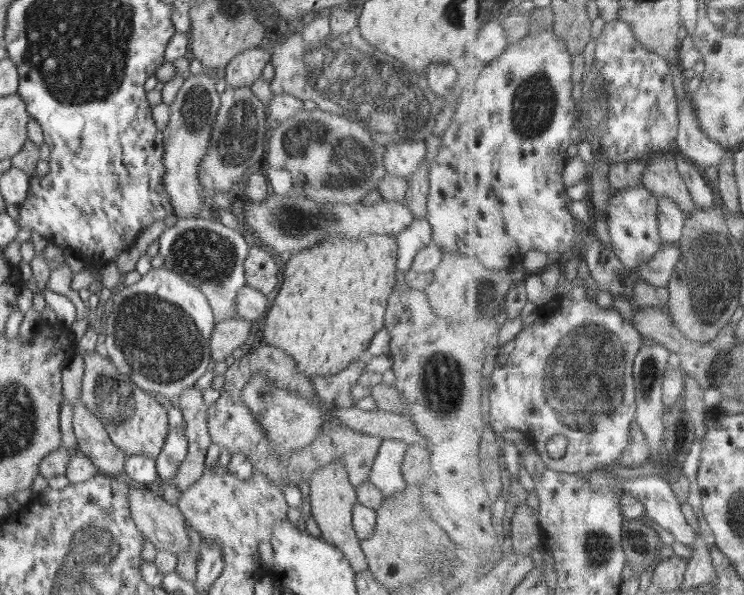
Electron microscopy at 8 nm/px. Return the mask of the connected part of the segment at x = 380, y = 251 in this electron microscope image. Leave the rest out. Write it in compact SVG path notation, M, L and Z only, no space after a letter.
M332 235L330 239L324 239L321 243L291 253L291 257L286 263L284 270L284 281L274 303L270 305L270 310L265 314L263 330L263 341L274 348L286 352L286 356L290 356L296 362L296 370L304 373L308 378L308 382L312 383L311 376L331 376L346 369L351 364L360 360L360 354L368 350L372 338L385 327L385 312L387 310L387 302L391 292L395 287L396 270L397 270L397 240L395 236L372 236L371 238L347 239L346 237L338 237Z

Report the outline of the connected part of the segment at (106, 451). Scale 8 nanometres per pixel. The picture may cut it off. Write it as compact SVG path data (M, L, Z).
M82 401L73 407L73 429L78 442L77 453L83 454L90 459L100 474L125 479L125 453L121 449L118 449L111 441L107 430L102 424L103 422L93 412L90 412L90 409L84 406Z

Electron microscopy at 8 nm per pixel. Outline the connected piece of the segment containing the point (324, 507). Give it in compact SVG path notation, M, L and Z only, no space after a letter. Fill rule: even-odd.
M338 459L318 469L316 473L312 473L309 487L311 515L320 528L321 538L343 552L356 574L368 569L364 551L361 549L360 540L355 533L351 519L354 503L357 502L357 490L348 479L344 463Z

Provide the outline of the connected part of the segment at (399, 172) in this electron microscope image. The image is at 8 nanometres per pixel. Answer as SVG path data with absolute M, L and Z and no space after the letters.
M424 140L395 142L386 146L383 154L384 168L389 176L400 176L408 179L415 174L426 156Z

